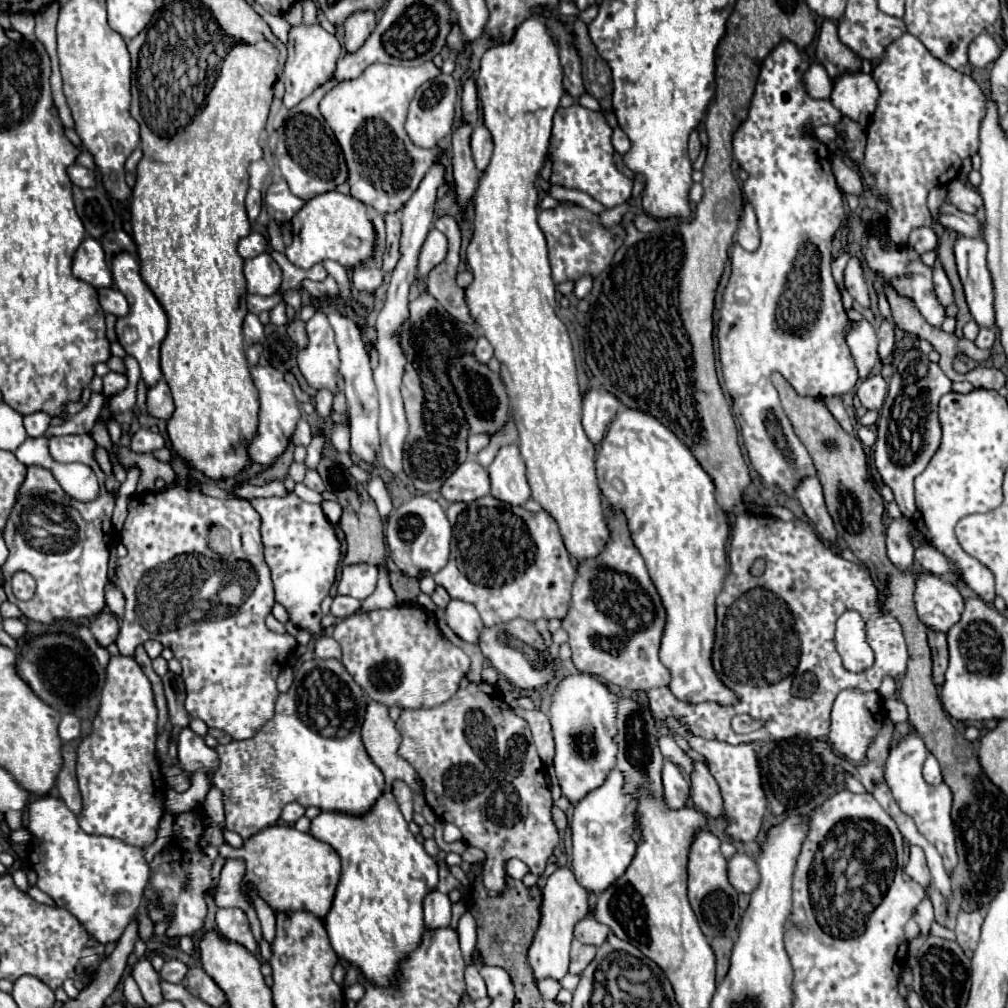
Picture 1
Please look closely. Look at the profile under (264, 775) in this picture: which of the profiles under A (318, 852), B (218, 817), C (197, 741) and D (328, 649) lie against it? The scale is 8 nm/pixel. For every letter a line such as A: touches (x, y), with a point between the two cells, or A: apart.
A: touches (261, 832)
B: touches (221, 800)
C: touches (218, 765)
D: touches (326, 659)

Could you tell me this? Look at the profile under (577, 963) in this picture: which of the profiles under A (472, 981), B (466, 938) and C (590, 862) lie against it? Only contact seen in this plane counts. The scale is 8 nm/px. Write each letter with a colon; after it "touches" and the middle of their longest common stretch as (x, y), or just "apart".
A: apart
B: apart
C: apart

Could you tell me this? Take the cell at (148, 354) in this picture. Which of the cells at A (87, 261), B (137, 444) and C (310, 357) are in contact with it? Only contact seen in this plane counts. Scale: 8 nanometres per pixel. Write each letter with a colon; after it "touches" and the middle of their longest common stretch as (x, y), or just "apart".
A: touches (112, 276)
B: apart
C: apart

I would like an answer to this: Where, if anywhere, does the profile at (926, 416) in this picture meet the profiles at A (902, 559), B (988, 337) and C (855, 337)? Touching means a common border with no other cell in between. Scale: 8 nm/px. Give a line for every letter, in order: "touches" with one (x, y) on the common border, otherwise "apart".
A: touches (908, 521)
B: apart
C: apart

